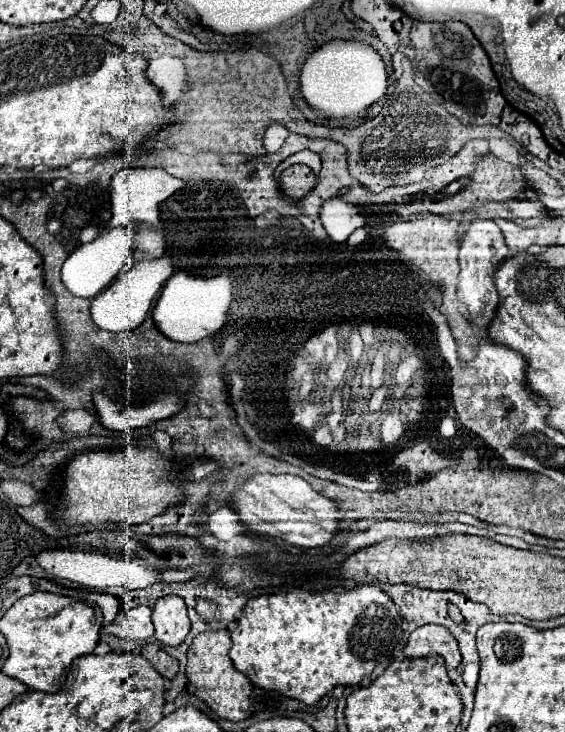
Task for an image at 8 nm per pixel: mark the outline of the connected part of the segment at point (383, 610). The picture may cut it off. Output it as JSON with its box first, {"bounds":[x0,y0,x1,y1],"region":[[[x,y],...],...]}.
{"bounds":[230,583,400,705],"region":[[[364,583],[354,589],[332,587],[320,591],[298,587],[248,599],[238,627],[232,631],[234,645],[230,649],[230,659],[254,685],[266,691],[278,691],[306,705],[316,705],[336,685],[358,685],[364,677],[372,675],[376,665],[392,661],[400,639],[400,613],[378,585]]]}

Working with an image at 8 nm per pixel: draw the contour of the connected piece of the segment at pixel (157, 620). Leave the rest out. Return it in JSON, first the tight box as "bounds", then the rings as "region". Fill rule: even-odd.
{"bounds":[152,595,190,645],"region":[[[176,595],[158,599],[154,605],[152,623],[156,629],[154,637],[162,645],[180,645],[190,631],[190,619],[184,599]]]}

